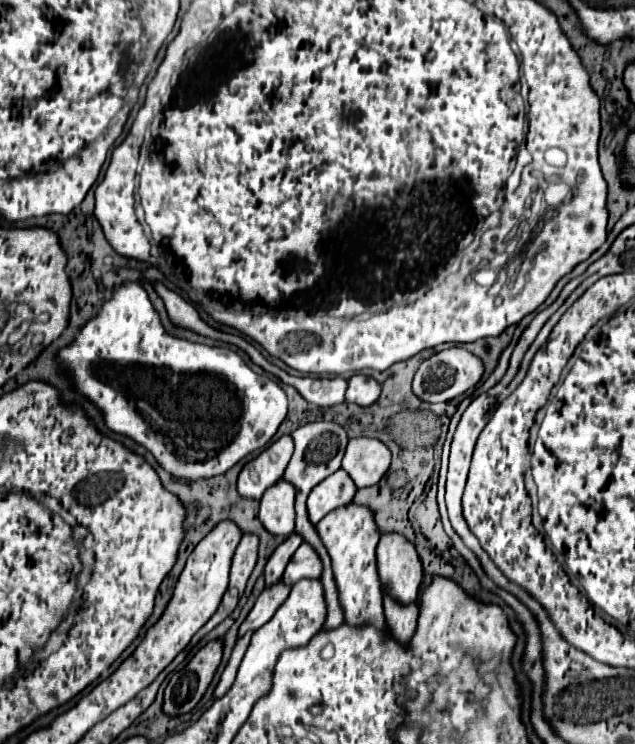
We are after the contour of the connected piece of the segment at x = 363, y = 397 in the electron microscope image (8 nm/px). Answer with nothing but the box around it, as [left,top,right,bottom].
[346,374,380,406]

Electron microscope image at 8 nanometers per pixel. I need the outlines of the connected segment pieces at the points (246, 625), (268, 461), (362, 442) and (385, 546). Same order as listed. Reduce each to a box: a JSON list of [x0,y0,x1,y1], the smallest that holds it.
[[238,582,290,638],[236,436,294,500],[342,438,390,488],[376,534,422,604]]

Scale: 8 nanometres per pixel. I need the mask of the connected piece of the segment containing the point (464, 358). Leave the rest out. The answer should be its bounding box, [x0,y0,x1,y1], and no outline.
[412,348,484,402]

